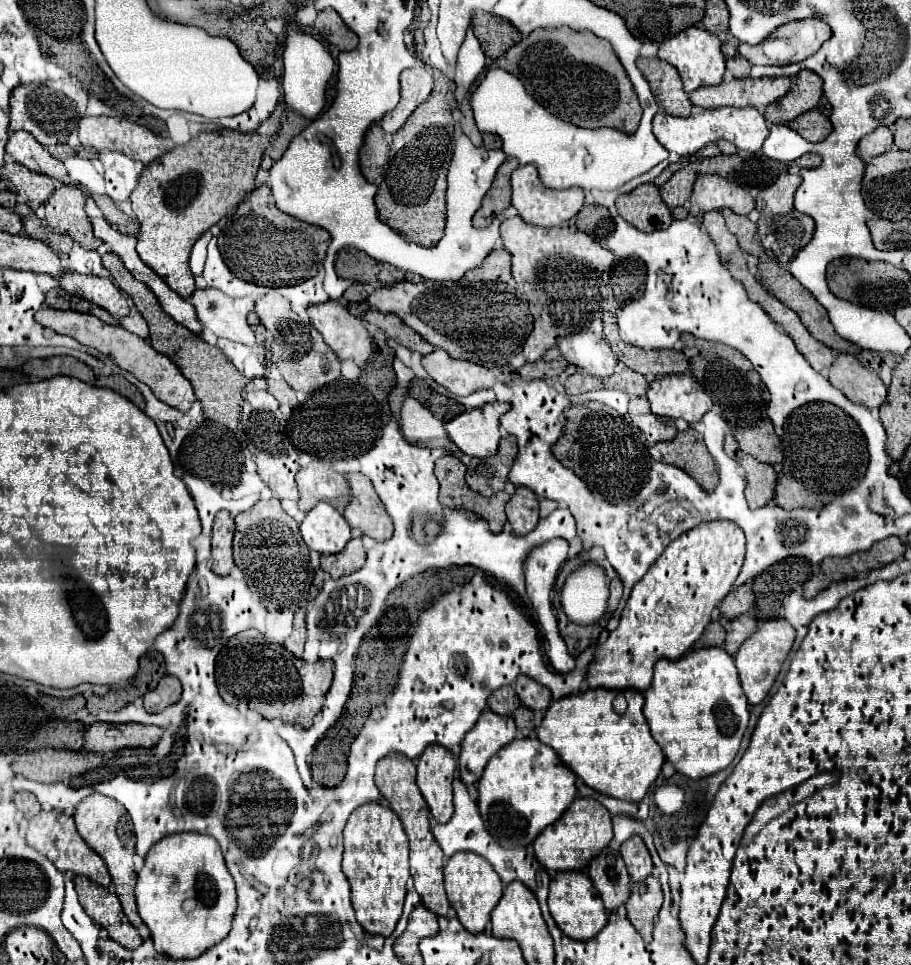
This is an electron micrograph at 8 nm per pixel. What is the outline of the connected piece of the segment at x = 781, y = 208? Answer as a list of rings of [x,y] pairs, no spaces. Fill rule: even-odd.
[[[781,174],[773,186],[761,190],[761,194],[757,196],[757,210],[761,214],[757,222],[757,234],[763,250],[771,254],[779,264],[787,264],[791,258],[795,258],[795,254],[811,242],[815,232],[815,222],[807,214],[795,212],[793,194],[799,188],[799,184],[801,184],[801,176]]]

